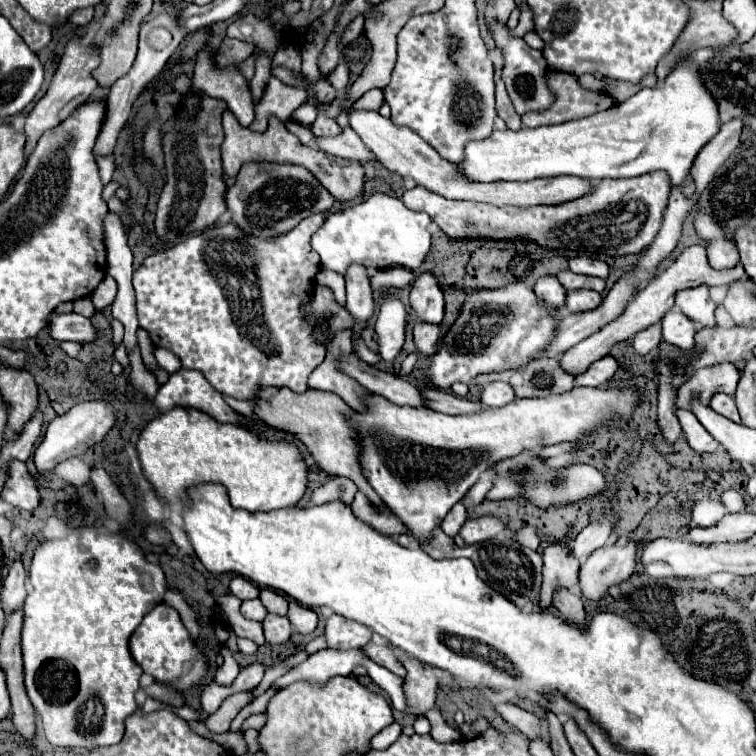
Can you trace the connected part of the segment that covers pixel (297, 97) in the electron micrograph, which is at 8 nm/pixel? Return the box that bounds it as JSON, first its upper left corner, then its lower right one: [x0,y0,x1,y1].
[250,76,306,132]

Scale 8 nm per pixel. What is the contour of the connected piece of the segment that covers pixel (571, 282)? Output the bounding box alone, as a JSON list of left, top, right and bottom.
[558,270,606,292]

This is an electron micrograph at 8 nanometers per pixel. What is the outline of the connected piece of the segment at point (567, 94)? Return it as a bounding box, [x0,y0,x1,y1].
[522,70,608,128]

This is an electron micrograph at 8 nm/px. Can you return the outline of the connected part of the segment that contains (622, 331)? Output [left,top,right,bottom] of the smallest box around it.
[560,244,746,378]

